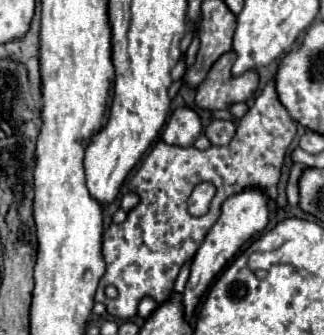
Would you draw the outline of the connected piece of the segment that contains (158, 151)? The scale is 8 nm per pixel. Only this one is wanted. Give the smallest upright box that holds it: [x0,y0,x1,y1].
[95,80,297,318]

